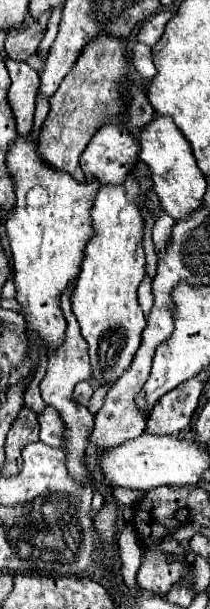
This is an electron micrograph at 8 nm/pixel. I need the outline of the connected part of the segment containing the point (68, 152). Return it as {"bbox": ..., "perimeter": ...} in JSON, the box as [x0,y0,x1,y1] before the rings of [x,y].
{"bbox":[40,35,128,181],"perimeter":[[[96,35],[80,53],[72,71],[64,77],[54,97],[50,97],[50,113],[40,131],[40,155],[52,167],[70,171],[78,181],[84,181],[80,155],[94,133],[110,119],[125,110],[124,83],[128,80],[126,37]]]}

